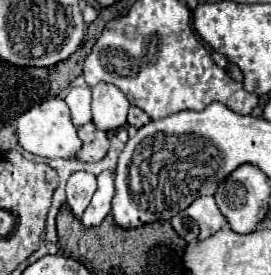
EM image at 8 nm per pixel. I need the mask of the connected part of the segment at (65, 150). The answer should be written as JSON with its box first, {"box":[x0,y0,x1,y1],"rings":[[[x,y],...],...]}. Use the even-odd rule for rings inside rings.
{"box":[16,98,82,158],"rings":[[[50,98],[24,112],[16,120],[16,136],[24,150],[42,158],[72,158],[82,146],[80,138],[76,136],[76,128],[70,122],[70,110],[62,98]]]}

